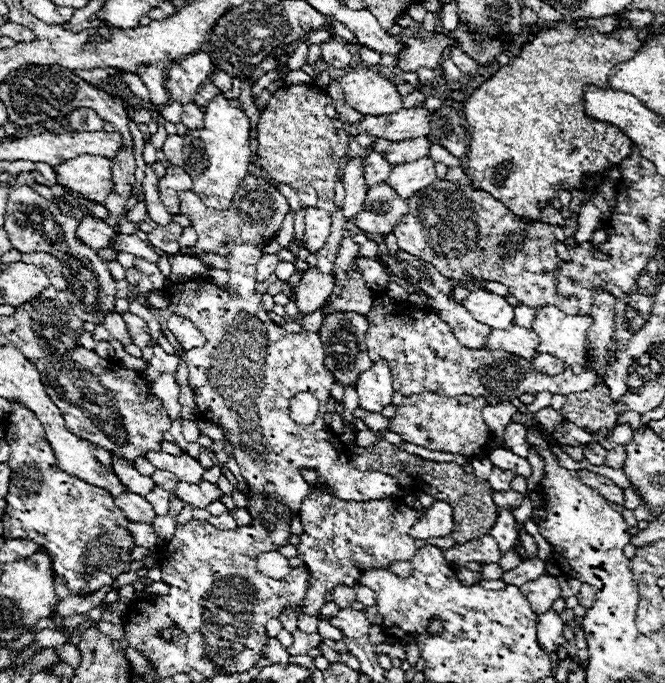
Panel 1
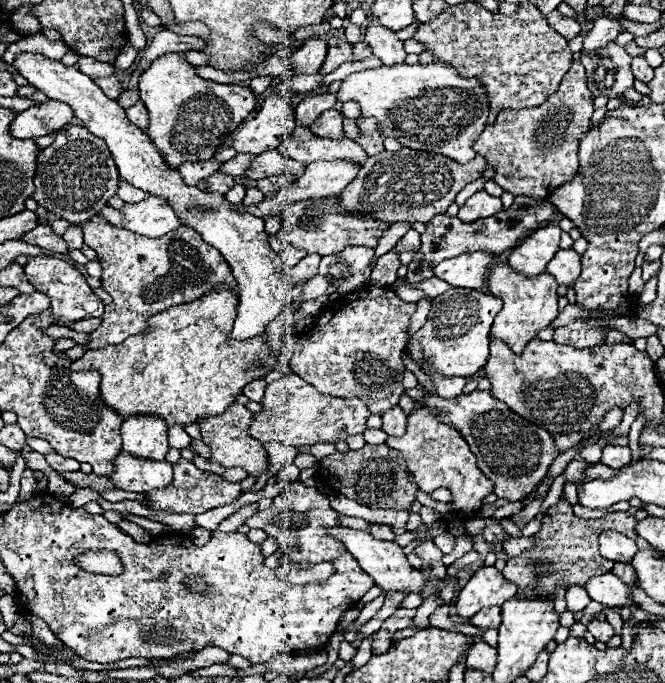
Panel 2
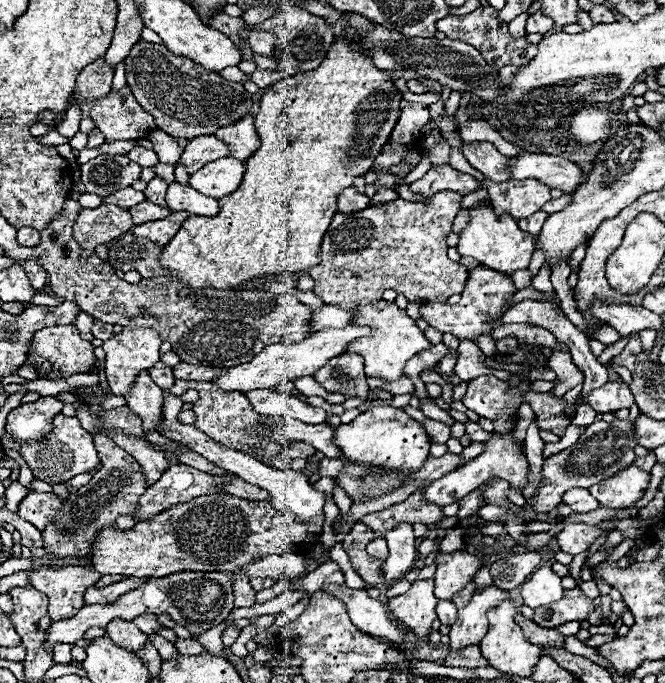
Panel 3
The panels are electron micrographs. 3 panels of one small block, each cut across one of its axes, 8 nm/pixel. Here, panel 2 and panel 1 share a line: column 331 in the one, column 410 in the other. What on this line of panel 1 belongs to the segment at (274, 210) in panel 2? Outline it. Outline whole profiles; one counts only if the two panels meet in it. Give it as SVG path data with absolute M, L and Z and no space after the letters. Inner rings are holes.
M426 156L426 158L398 164L396 168L392 168L392 172L388 176L388 186L394 188L400 198L408 200L420 188L426 188L436 180L438 178L434 172L434 160Z

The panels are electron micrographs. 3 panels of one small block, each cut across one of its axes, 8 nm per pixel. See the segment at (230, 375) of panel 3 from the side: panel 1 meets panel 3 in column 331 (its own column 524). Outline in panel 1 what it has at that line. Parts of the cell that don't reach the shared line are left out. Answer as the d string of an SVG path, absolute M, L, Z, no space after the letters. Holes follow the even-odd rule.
M512 326L508 330L492 330L492 334L486 340L486 348L488 350L504 350L510 354L516 354L524 360L530 360L530 364L534 364L538 352L538 336L528 330L528 328L520 328L520 326Z

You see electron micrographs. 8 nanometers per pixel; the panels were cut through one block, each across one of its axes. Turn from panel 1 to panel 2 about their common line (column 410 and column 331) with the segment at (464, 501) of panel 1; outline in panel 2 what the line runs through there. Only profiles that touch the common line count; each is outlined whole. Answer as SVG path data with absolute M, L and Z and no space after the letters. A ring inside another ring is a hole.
M366 444L362 450L348 450L348 452L336 450L318 462L318 474L324 482L330 484L332 490L372 510L378 508L408 510L408 506L416 500L418 486L414 478L408 474L402 454L388 448L386 444ZM380 464L382 464L382 472L376 472Z

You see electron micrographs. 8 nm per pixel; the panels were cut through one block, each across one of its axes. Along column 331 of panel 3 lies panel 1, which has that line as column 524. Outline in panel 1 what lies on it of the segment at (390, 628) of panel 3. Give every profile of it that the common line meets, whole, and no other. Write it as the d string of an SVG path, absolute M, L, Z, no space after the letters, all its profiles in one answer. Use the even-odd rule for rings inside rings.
M540 576L532 582L526 582L524 586L520 586L520 590L524 592L524 596L528 596L530 608L536 614L544 614L552 608L552 602L560 598L560 584L556 578L552 576Z

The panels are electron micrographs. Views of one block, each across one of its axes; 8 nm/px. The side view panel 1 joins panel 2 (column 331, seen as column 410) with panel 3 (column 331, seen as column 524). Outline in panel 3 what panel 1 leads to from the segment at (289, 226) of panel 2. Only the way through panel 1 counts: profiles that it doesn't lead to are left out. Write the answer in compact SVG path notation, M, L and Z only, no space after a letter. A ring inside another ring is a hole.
M438 192L432 196L432 202L418 204L406 200L386 202L382 206L368 206L364 212L354 214L336 214L330 228L326 230L320 244L320 262L308 268L308 274L316 282L312 292L324 300L324 304L340 306L350 310L358 304L376 304L382 300L384 290L396 290L406 294L408 302L428 304L428 302L446 302L452 294L460 294L466 284L468 270L466 266L452 262L446 256L446 234L452 230L452 222L460 210L462 196L456 192Z

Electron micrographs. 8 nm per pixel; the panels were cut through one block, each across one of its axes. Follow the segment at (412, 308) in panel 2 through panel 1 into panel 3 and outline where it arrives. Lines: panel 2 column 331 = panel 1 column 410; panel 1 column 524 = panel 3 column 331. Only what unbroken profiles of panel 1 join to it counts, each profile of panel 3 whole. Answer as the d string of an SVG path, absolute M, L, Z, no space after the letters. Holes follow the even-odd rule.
M340 354L340 356L332 358L324 368L320 368L314 374L314 378L316 378L316 382L320 382L320 386L324 390L338 392L348 398L352 398L352 396L366 398L368 390L370 390L366 384L364 362L360 360L360 356Z

